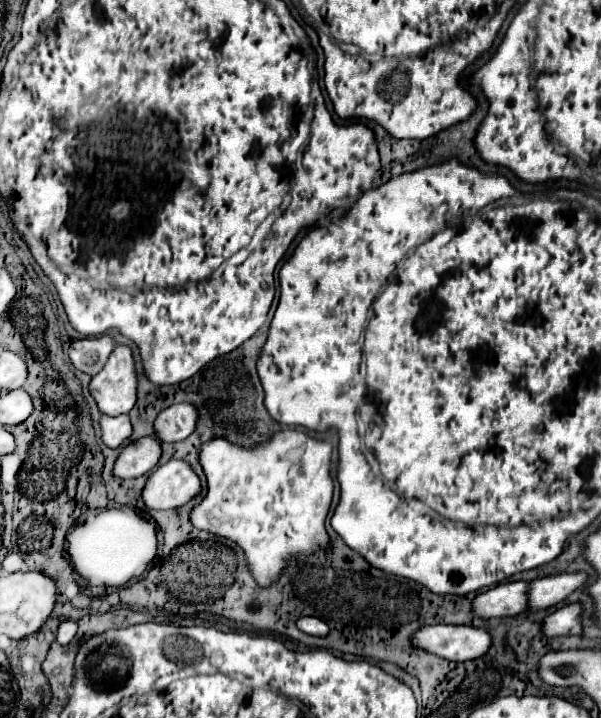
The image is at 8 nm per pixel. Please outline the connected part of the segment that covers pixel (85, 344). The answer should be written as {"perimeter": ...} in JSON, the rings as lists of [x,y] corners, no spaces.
{"perimeter":[[[108,335],[84,337],[84,339],[76,339],[70,343],[68,357],[70,357],[74,369],[84,371],[88,375],[94,375],[104,367],[106,359],[114,347],[116,345]]]}

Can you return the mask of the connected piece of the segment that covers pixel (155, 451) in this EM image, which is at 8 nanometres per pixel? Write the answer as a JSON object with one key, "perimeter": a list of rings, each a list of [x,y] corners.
{"perimeter":[[[142,437],[126,445],[112,469],[112,475],[118,479],[134,479],[144,473],[150,473],[162,455],[160,443],[154,437]]]}

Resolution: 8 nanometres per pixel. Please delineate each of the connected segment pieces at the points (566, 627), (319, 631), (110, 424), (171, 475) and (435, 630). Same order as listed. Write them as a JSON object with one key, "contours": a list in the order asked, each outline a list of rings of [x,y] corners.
{"contours":[[[[564,605],[556,611],[552,611],[542,621],[542,633],[546,637],[564,637],[564,635],[580,635],[580,605]]],[[[300,617],[296,621],[298,629],[304,631],[306,635],[316,635],[316,637],[324,637],[328,633],[328,625],[324,621],[320,621],[318,617]]],[[[102,415],[100,417],[100,431],[102,431],[102,443],[108,447],[120,447],[124,439],[132,435],[132,423],[128,415]]],[[[168,461],[150,473],[142,501],[148,509],[176,509],[196,497],[202,489],[200,479],[186,461]]],[[[426,625],[410,637],[412,647],[438,655],[446,661],[470,661],[490,649],[490,635],[484,629],[456,625]]]]}

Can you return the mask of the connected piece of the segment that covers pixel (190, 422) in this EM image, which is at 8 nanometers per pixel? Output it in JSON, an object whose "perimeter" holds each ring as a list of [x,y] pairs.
{"perimeter":[[[190,403],[172,405],[172,407],[164,409],[162,413],[158,413],[158,417],[154,419],[156,439],[160,443],[182,441],[194,431],[196,419],[198,419],[198,411],[194,405],[190,405]]]}

